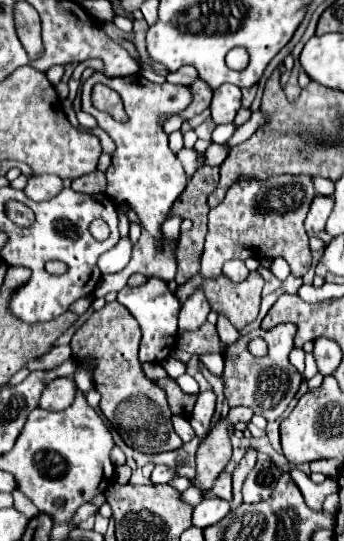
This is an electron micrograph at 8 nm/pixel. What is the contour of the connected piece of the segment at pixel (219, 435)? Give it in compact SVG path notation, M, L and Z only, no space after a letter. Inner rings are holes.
M238 406L230 408L228 416L218 420L212 432L206 436L206 440L200 444L196 454L196 470L198 476L192 480L194 486L208 492L214 484L214 480L220 476L220 472L226 468L226 464L232 458L232 444L230 444L230 430L238 422L250 422L252 412L250 408Z

